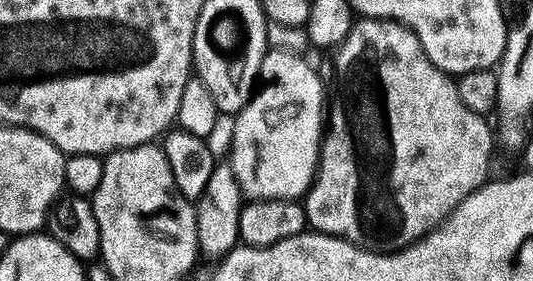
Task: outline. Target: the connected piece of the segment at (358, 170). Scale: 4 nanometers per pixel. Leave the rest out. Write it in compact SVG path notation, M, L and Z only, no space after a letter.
M360 18L342 47L338 48L336 55L339 56L335 59L335 96L332 94L329 99L329 122L325 127L319 174L314 186L305 196L307 222L312 232L347 239L369 251L380 253L403 251L406 247L411 247L424 239L432 231L438 231L439 226L447 222L474 191L492 178L491 158L495 155L495 149L497 150L496 132L484 116L473 113L473 109L468 109L465 101L461 101L458 82L441 69L437 69L433 61L429 61L419 38L400 23L390 23L387 19Z

